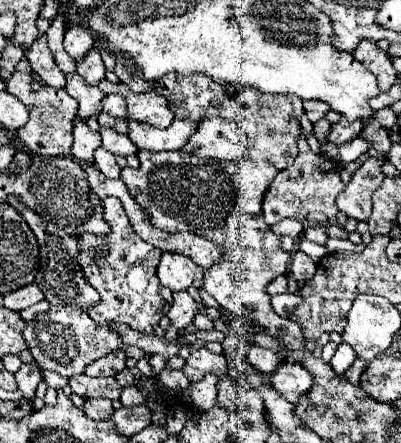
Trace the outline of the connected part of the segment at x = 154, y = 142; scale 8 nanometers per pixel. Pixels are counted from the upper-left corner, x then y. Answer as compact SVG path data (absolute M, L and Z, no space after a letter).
M174 119L168 129L156 129L148 123L130 121L130 141L138 149L148 151L176 151L188 143L188 137L196 131L194 121Z

